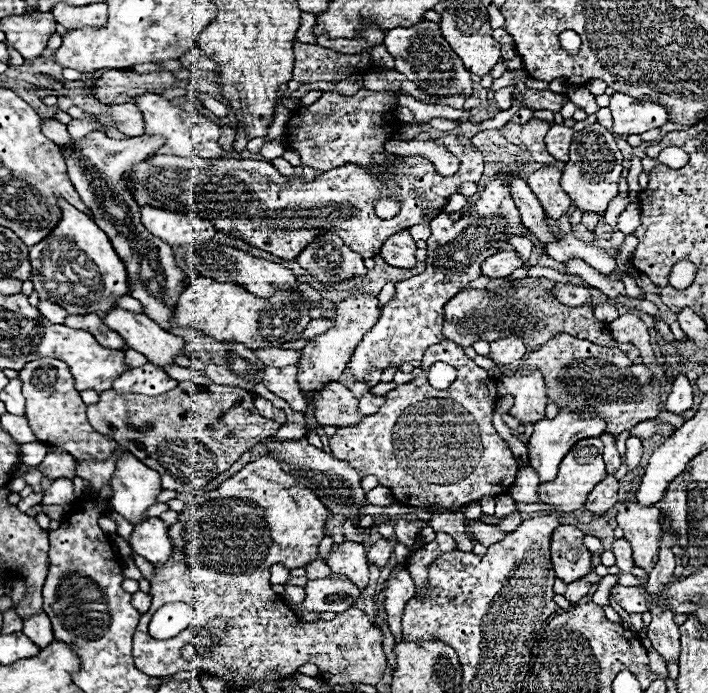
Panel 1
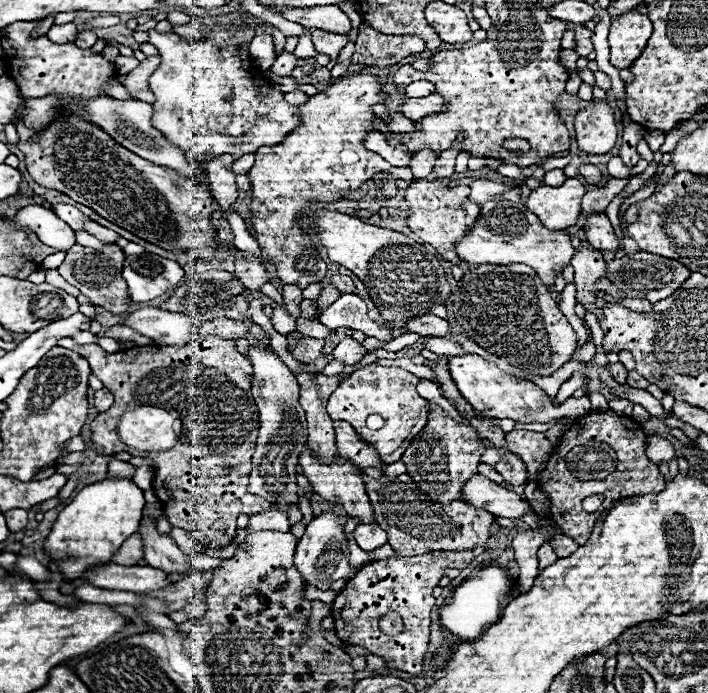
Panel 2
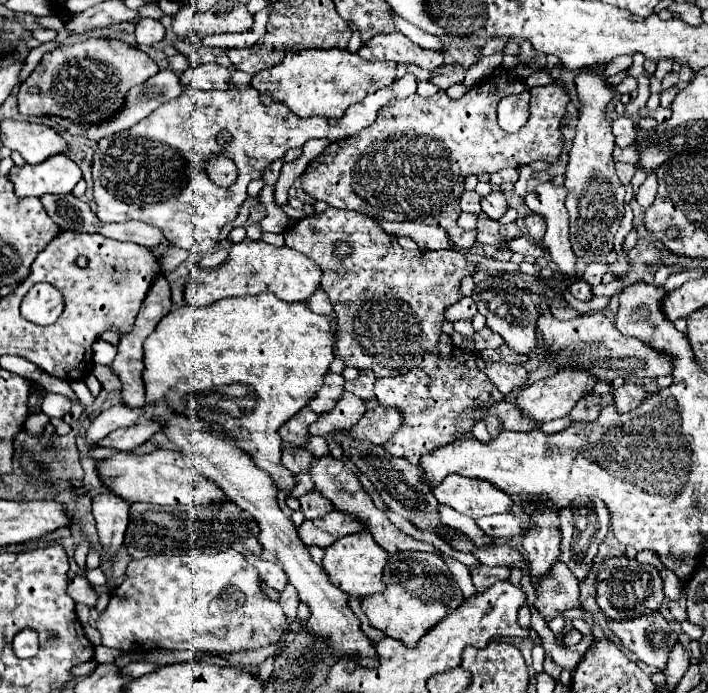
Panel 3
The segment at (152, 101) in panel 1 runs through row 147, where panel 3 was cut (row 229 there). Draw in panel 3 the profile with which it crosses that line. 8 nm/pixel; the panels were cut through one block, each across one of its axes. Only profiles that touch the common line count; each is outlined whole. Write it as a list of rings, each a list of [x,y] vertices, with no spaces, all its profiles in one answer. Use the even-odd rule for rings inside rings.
[[[408,72],[392,86],[376,90],[364,102],[350,106],[340,124],[330,126],[324,118],[298,118],[282,102],[262,106],[258,90],[252,86],[234,86],[230,90],[184,88],[174,102],[166,102],[166,106],[160,106],[130,130],[98,142],[92,162],[98,218],[102,222],[146,222],[160,228],[176,248],[194,254],[214,252],[220,228],[238,216],[240,204],[248,198],[246,186],[250,180],[260,178],[270,162],[282,158],[290,148],[302,148],[310,138],[330,138],[334,142],[354,136],[376,120],[378,110],[390,98],[406,98],[414,92],[416,76]],[[222,130],[231,132],[230,146],[216,144],[216,134]],[[222,154],[232,158],[238,168],[238,178],[228,188],[214,184],[204,164],[204,160]]]

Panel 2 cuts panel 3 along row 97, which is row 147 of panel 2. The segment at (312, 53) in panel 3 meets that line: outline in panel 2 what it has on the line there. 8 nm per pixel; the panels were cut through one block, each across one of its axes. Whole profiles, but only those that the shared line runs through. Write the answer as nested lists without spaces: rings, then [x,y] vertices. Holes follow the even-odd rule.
[[[354,72],[300,104],[300,124],[286,136],[282,144],[262,146],[256,152],[256,162],[248,172],[250,186],[254,190],[248,214],[254,222],[262,256],[276,266],[284,284],[296,284],[304,290],[314,282],[322,282],[328,272],[326,262],[310,244],[306,244],[304,230],[290,228],[290,224],[302,216],[298,210],[312,202],[336,202],[350,198],[352,190],[360,188],[378,172],[392,172],[408,184],[414,180],[409,167],[392,168],[376,152],[364,148],[368,130],[382,130],[382,122],[374,122],[378,116],[372,108],[376,104],[386,104],[386,100],[388,94],[382,90],[376,74]]]

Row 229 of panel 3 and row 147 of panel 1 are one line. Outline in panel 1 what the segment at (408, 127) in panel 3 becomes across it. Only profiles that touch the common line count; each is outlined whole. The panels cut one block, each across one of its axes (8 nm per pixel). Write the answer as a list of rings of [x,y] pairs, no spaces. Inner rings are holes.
[[[454,134],[438,138],[436,142],[460,160],[456,174],[440,176],[434,164],[422,156],[394,156],[392,162],[388,162],[386,154],[374,154],[372,166],[386,166],[390,170],[388,174],[370,174],[364,166],[344,164],[318,174],[312,182],[304,182],[298,176],[286,182],[288,178],[266,160],[154,156],[134,168],[130,188],[140,206],[150,204],[206,218],[216,230],[244,238],[252,246],[284,260],[294,260],[302,246],[314,240],[314,230],[334,230],[362,258],[374,258],[392,234],[436,218],[440,214],[438,210],[444,208],[448,198],[456,194],[464,182],[480,182],[482,154],[478,150],[460,148],[458,136]],[[378,198],[396,200],[400,212],[390,220],[376,218],[374,202]]]

